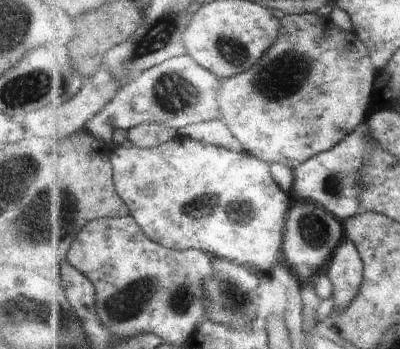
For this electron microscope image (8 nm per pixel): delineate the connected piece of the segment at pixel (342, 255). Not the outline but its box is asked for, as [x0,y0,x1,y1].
[330,236,364,306]

